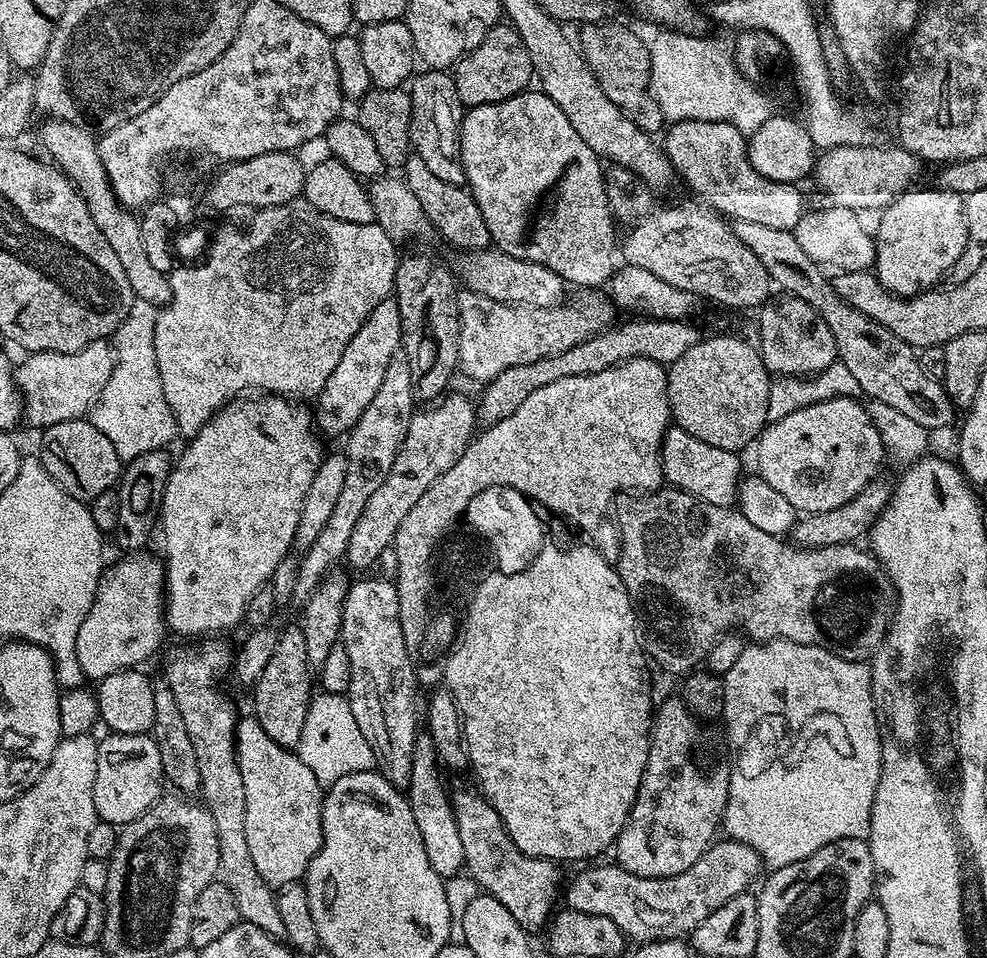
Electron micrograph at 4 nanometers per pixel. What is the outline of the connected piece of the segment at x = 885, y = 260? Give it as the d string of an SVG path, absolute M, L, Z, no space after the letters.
M939 186L909 190L897 196L879 213L880 225L874 228L876 262L874 273L882 286L896 296L913 297L940 284L940 275L948 274L970 243L966 230L964 196L958 192L946 192Z

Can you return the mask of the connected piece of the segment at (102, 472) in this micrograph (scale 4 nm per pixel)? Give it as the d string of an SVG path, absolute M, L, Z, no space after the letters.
M91 419L67 420L43 429L38 455L44 469L65 488L70 495L90 502L98 494L115 489L122 475L122 462L114 442L94 426Z

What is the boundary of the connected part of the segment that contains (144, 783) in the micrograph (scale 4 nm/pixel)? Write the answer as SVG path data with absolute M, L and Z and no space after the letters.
M117 732L105 735L105 740L101 739L96 745L98 750L98 770L94 778L94 786L97 790L112 788L108 796L116 800L112 812L117 816L115 819L120 822L136 820L145 810L151 808L162 795L160 783L165 783L166 777L162 766L162 754L158 754L156 739L150 734L118 734Z

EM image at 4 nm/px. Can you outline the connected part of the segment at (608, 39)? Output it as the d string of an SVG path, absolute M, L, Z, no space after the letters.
M597 22L585 24L579 29L578 47L584 61L590 66L594 78L598 78L598 86L638 126L649 134L663 133L666 121L662 114L662 106L652 93L652 63L650 62L651 47L636 32L631 32L624 24L608 24Z

